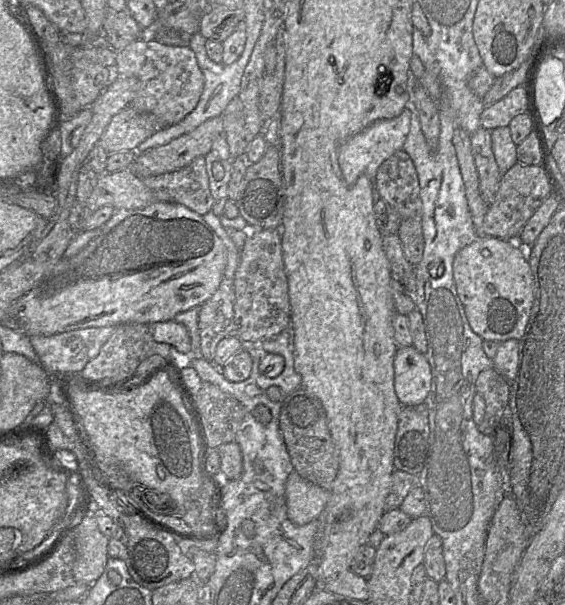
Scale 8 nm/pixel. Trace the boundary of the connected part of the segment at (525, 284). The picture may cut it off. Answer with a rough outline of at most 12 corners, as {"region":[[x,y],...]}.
{"region":[[478,236],[453,278],[470,327],[522,338],[534,302],[524,247]]}

